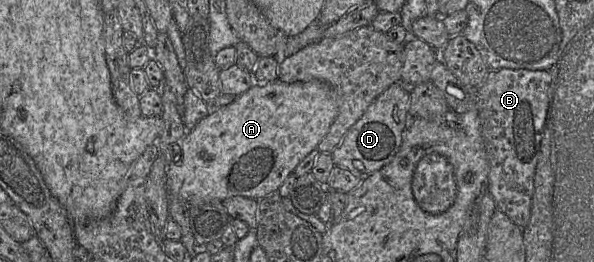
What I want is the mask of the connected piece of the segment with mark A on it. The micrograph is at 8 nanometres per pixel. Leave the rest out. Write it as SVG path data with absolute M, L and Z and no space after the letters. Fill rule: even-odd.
M278 79L268 82L267 84L258 84L250 87L247 91L242 93L239 96L236 96L235 100L227 105L223 105L220 108L218 108L216 111L209 113L206 117L202 118L196 126L189 130L187 134L182 138L181 141L181 150L182 150L182 157L178 162L171 163L167 165L167 171L166 171L166 177L167 177L167 190L168 190L168 203L169 203L169 194L176 196L178 198L183 199L184 201L188 201L190 199L218 199L218 200L224 200L229 197L233 196L244 196L252 199L259 199L262 198L274 191L277 191L278 188L282 185L284 180L288 177L288 175L294 171L295 167L299 164L299 162L305 158L310 152L312 152L314 149L317 148L318 144L321 142L321 140L325 137L325 135L328 133L329 128L331 124L333 123L334 119L336 118L338 114L338 97L335 93L335 91L325 82L313 79L306 82L294 82L294 83L285 83Z

